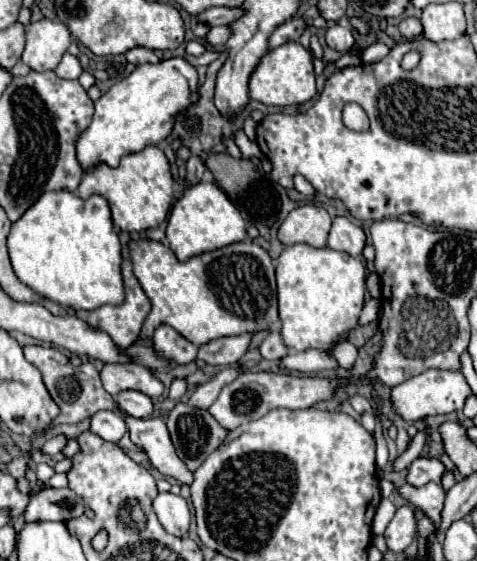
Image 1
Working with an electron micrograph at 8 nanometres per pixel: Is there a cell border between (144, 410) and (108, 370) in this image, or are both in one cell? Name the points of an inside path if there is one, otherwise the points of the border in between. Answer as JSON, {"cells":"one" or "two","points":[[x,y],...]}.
{"cells":"two","points":[[115,397],[120,392],[126,390],[137,390],[138,392],[142,392],[142,394],[146,394],[146,396],[149,396],[151,399],[154,400]]}

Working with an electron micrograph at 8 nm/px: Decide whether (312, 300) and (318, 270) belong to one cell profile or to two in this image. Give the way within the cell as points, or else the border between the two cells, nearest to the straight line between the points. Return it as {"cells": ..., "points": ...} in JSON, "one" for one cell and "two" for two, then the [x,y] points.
{"cells":"one","points":[[313,285]]}

